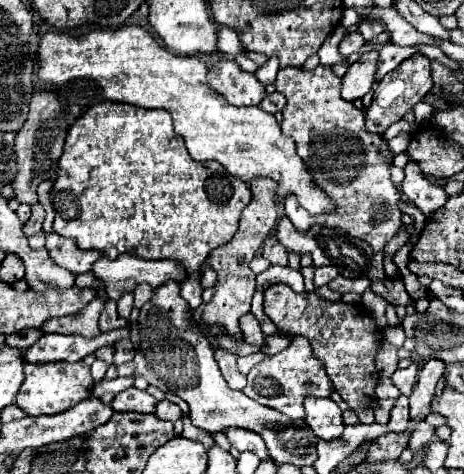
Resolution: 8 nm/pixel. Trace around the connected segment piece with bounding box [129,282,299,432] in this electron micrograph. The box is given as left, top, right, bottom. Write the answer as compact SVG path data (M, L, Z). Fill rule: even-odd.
M177 282L163 284L155 290L153 300L141 308L139 320L131 326L129 334L135 348L135 376L145 376L151 386L183 398L191 408L191 422L207 432L221 432L229 426L247 428L253 432L299 428L293 420L289 420L289 416L273 412L243 392L235 392L227 386L213 358L213 346L209 340L205 340L205 336L197 336L197 332L185 324L185 312L191 310L185 300L181 300Z

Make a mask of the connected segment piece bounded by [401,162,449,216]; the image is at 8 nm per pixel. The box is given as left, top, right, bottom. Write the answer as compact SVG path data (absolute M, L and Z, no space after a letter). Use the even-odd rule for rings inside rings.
M409 162L405 166L405 180L401 184L403 196L415 204L425 216L431 216L437 208L445 206L447 202L447 192L443 188L437 188L435 184L427 182L421 174L415 162Z

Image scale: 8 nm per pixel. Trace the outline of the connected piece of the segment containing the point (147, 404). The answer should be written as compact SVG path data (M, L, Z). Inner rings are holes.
M129 388L125 392L119 392L115 396L115 400L111 402L113 410L115 412L143 412L143 414L153 414L155 412L155 406L157 406L157 400L139 390L139 388Z

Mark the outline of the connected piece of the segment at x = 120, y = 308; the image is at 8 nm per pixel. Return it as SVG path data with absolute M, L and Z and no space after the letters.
M125 292L119 300L117 300L117 312L121 318L129 318L133 310L133 292Z

